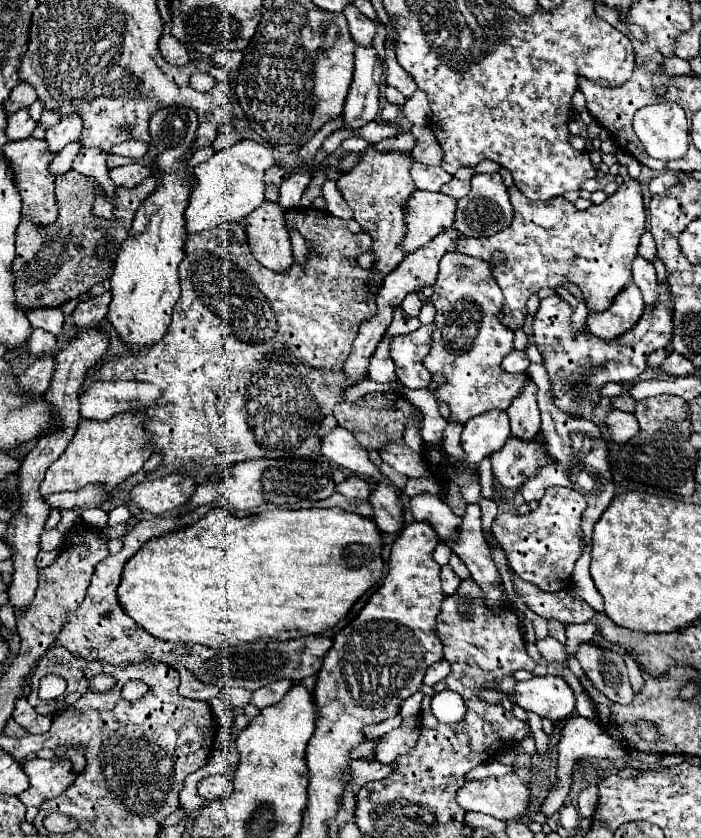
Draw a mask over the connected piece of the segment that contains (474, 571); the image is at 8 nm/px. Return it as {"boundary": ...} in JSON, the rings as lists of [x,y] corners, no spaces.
{"boundary":[[[469,504],[465,516],[461,518],[461,526],[455,530],[455,538],[443,540],[469,568],[471,576],[485,590],[485,604],[491,610],[503,604],[503,594],[499,590],[501,574],[491,558],[489,542],[481,530],[481,508],[479,504]]]}

